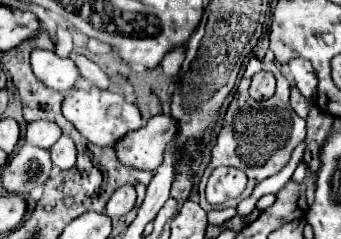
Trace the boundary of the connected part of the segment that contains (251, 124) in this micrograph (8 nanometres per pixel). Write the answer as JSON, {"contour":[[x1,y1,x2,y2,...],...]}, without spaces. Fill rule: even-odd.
{"contour":[[252,58,248,62,248,68,244,72,244,78,238,86,238,94,236,98,230,102,228,110,226,110,226,116,224,116,224,124,222,124,222,130,218,134,218,140,216,140,216,146,212,148,212,160,200,180,200,204,202,208,208,212,212,210,212,204,206,202,206,196,204,196,204,186,206,186,206,180,208,176,212,174,214,168,218,166,234,166,232,162,238,162,236,168,244,170,246,176,248,176,248,186,246,190,234,200,234,206,248,198,254,190,254,186,258,182,262,182,264,178,280,172,286,162,290,160,292,156,292,150,304,140,306,136,306,120,300,118,292,108,290,108,290,102,288,102,288,96,290,96,290,84,288,84,288,78,280,72,280,68,274,64,274,62,260,62,258,58],[262,70,270,70,274,72,278,84,276,84,276,94,264,102,256,102,254,98,248,96,248,86,250,86,250,80,254,74,262,72]]}

